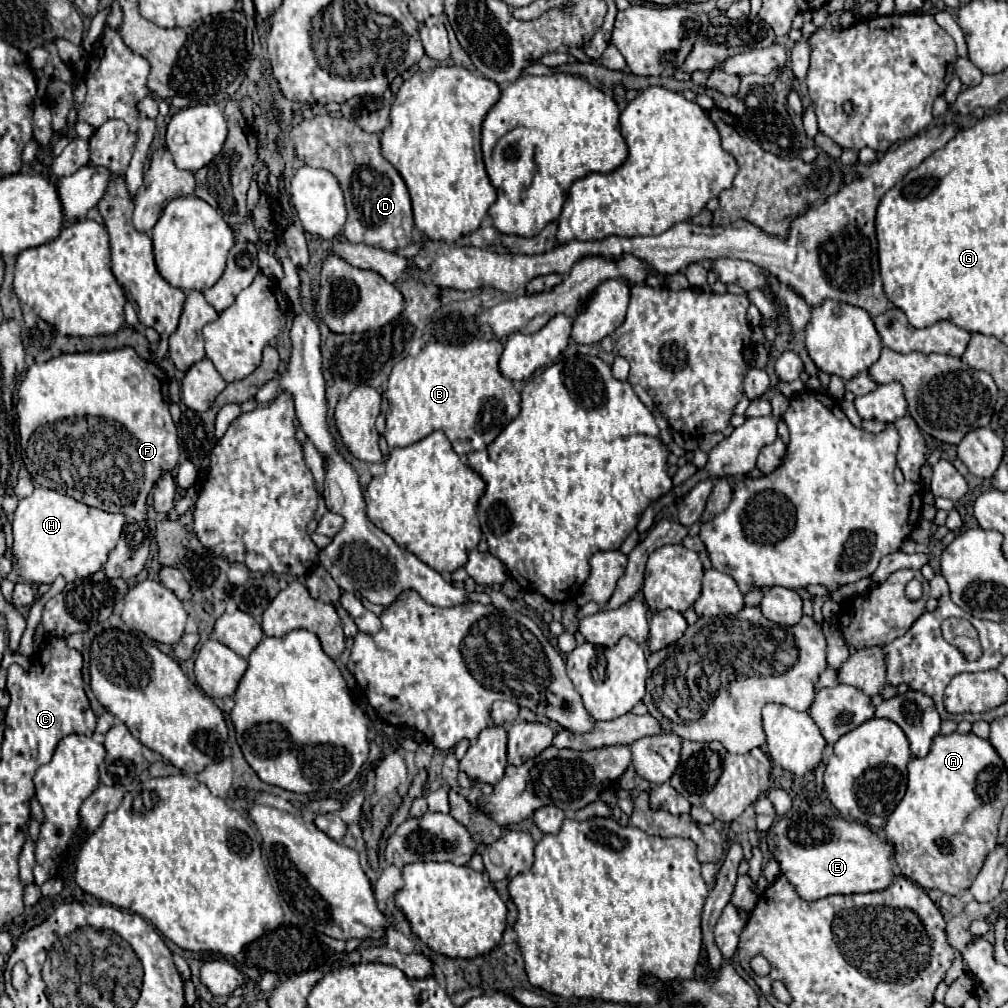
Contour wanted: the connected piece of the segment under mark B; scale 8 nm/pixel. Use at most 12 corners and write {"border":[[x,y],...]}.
{"border":[[500,340],[428,344],[388,378],[390,448],[464,456],[518,416]]}

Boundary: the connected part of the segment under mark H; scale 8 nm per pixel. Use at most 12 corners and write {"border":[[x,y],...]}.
{"border":[[38,486],[14,512],[30,584],[106,564],[124,514]]}

